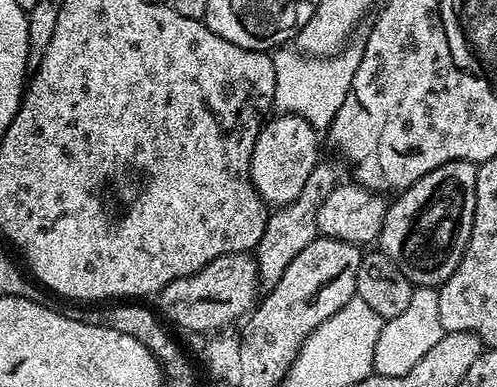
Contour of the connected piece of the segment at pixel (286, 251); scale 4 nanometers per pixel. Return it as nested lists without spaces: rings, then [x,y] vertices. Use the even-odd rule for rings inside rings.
[[[319,161],[312,169],[312,174],[308,181],[304,181],[304,189],[300,189],[300,197],[296,201],[286,203],[285,206],[271,210],[269,212],[264,237],[260,237],[256,248],[256,258],[258,260],[258,281],[263,288],[269,289],[284,277],[284,269],[308,245],[312,240],[319,238],[318,233],[318,207],[324,205],[324,199],[332,189],[336,189],[339,183],[343,182],[344,175],[334,163]]]

